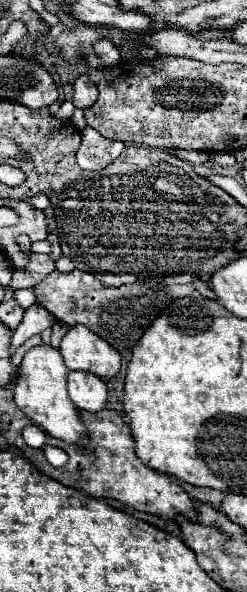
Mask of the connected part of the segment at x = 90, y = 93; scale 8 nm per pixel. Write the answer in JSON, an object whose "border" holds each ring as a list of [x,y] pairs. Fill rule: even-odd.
{"border":[[[80,75],[76,81],[74,81],[74,97],[72,97],[72,103],[74,107],[80,107],[80,109],[86,109],[86,107],[92,107],[98,99],[98,89],[96,85],[90,81],[88,75]]]}

